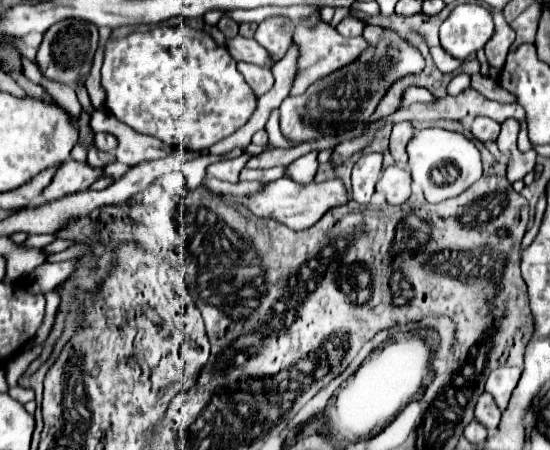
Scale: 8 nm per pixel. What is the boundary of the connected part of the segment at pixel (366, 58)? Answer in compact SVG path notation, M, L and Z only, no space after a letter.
M368 24L362 36L368 42L368 48L360 54L360 58L356 58L356 62L350 62L330 76L316 80L302 96L286 98L280 104L280 130L286 138L306 142L324 136L340 136L346 130L354 130L374 114L378 102L396 80L408 74L420 74L424 70L420 50L398 36L398 32Z

